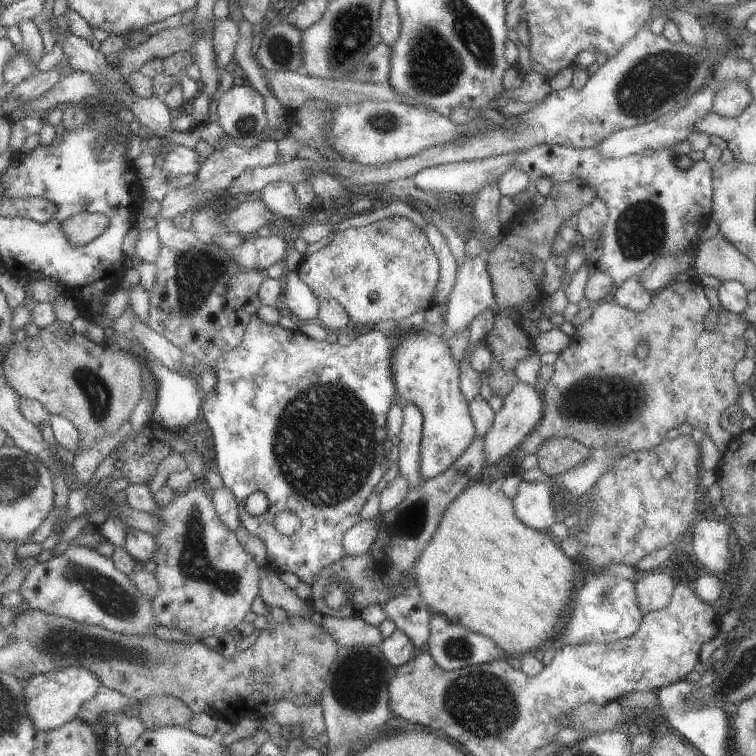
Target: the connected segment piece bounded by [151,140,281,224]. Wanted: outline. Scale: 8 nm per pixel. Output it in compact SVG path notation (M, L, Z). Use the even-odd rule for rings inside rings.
M265 140L265 142L259 142L257 146L245 150L245 148L239 148L239 146L225 146L225 148L215 148L211 152L211 156L207 156L207 160L203 162L201 170L197 172L197 180L189 186L183 186L183 188L177 188L177 190L169 190L169 194L161 200L161 206L157 208L157 214L151 218L155 224L159 220L173 220L175 216L181 216L187 212L187 208L195 206L195 204L205 204L205 202L211 202L211 200L219 200L223 198L223 192L227 190L229 182L241 174L243 170L247 168L265 168L265 166L273 166L273 164L279 164L279 156L277 154L277 142L275 140Z

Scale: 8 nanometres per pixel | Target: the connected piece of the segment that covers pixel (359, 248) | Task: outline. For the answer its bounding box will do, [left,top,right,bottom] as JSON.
[297,216,439,326]

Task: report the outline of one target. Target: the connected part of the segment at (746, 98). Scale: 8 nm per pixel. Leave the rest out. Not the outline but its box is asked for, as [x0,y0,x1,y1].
[711,78,751,118]

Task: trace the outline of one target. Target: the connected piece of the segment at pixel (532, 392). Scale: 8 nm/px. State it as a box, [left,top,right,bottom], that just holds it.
[483,380,543,464]

